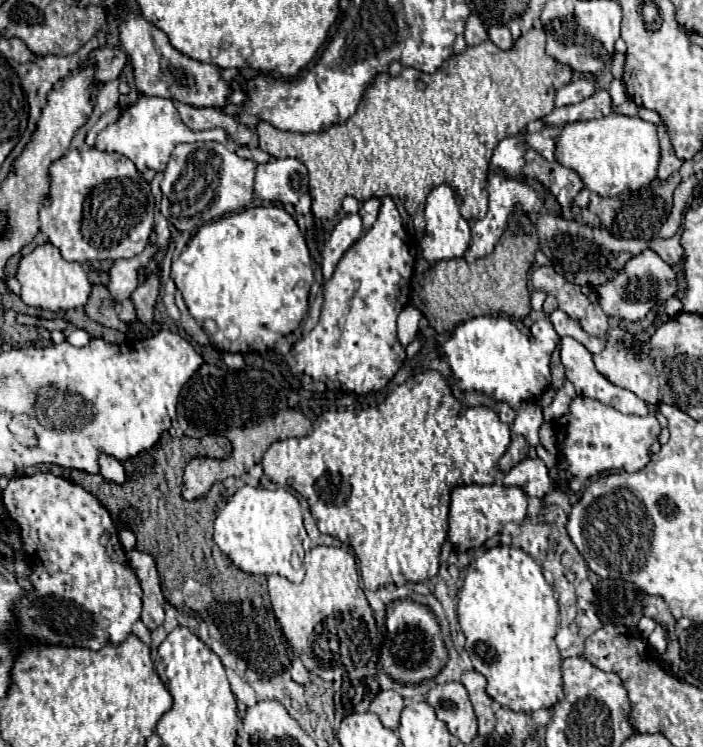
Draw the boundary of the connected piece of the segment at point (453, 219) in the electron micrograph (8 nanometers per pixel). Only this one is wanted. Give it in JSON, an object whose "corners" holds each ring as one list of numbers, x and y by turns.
{"corners":[[440,184,428,194,424,220,426,220,426,232,424,232,424,240,420,246,422,246,424,258,430,264,438,260,448,260,448,258,460,258,466,252,470,244,470,224,458,214,456,194,448,184]]}

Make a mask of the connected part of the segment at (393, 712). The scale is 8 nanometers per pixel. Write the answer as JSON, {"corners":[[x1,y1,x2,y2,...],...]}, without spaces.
{"corners":[[381,690,380,694,372,700,370,710,378,714,380,722,386,728,396,730,402,706,404,706,404,702,402,702,402,696,398,692,394,692,394,690]]}

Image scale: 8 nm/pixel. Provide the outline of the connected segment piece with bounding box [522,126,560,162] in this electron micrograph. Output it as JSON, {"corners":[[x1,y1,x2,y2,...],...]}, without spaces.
{"corners":[[546,126,544,130,540,132,524,132,522,138,524,142,528,144,528,148,536,150,538,154,542,154,548,162,554,160,554,146,556,146,556,140,558,140,558,134,560,134,560,128,556,126]]}

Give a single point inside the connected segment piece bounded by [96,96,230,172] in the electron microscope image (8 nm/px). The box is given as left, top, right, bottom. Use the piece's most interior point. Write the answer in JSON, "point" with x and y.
{"point":[147,132]}

